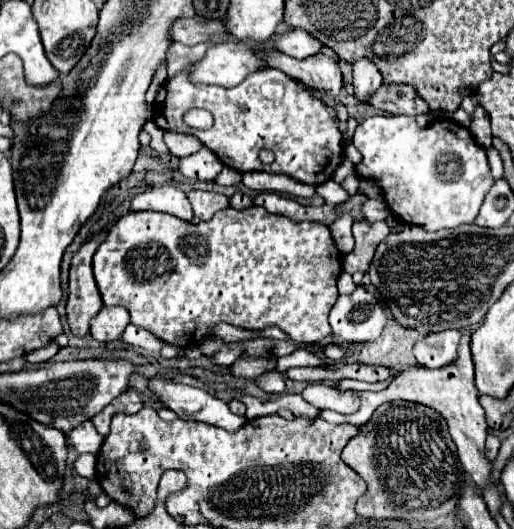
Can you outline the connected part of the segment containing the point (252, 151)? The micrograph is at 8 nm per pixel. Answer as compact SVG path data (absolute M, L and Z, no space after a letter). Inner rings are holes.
M185 66L179 74L175 74L173 78L165 80L165 84L161 86L161 90L157 92L155 98L155 124L161 130L169 130L169 132L181 132L181 134L191 134L197 136L203 146L207 146L211 152L215 152L215 156L227 166L233 168L237 172L253 172L253 170L261 170L261 172L275 172L275 174L287 174L299 182L305 184L321 184L325 180L331 178L331 174L335 172L335 168L341 164L343 160L343 146L341 146L341 132L337 130L335 124L335 112L323 104L321 100L313 98L305 86L293 78L289 78L287 74L283 74L277 68L261 68L259 72L253 72L251 76L247 76L247 80L243 80L243 84L235 86L235 88L223 88L223 86L207 86L207 84L193 84L189 78L191 68ZM189 108L205 108L213 114L215 124L209 130L193 130L183 122L183 114ZM267 148L275 154L273 164L265 166L259 160L259 152Z

